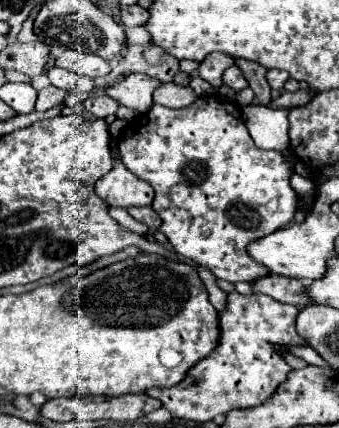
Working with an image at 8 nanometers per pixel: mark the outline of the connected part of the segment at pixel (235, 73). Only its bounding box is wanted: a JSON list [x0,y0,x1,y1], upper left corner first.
[223,66,247,92]

